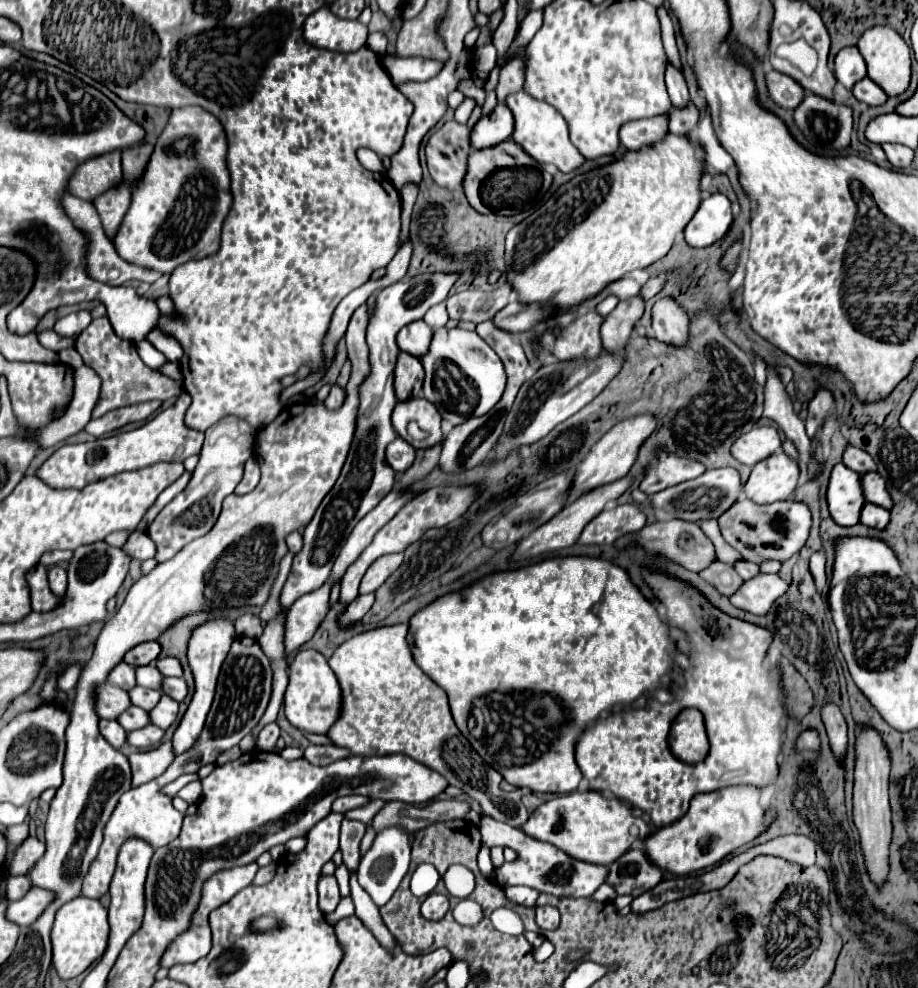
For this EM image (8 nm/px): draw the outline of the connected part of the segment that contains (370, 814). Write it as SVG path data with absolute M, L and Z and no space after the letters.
M371 799L365 806L362 808L354 808L354 810L350 810L344 814L345 818L360 820L360 822L364 822L364 824L368 824L374 816L376 816L376 812L384 806L386 802L381 799Z

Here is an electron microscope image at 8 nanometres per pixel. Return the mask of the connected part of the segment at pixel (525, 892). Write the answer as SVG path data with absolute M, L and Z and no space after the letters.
M510 886L510 888L504 888L504 892L508 894L510 900L526 907L535 906L536 898L539 896L539 892L536 892L534 888L528 890L528 886Z

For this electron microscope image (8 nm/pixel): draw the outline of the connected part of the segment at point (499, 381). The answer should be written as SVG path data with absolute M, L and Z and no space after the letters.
M458 326L436 328L430 348L420 358L420 362L426 372L422 396L430 400L438 408L442 418L452 426L458 426L472 416L490 412L492 406L500 400L506 386L506 374L500 358L476 332Z

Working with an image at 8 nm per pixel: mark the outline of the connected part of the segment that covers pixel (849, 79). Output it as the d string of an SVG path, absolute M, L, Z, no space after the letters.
M850 46L850 48L844 48L838 52L836 62L834 62L834 74L848 90L858 80L866 78L866 64L856 46Z

